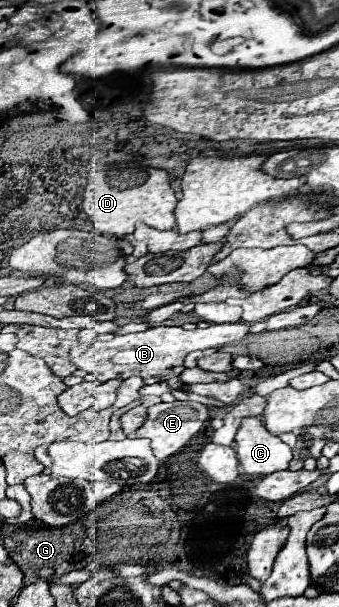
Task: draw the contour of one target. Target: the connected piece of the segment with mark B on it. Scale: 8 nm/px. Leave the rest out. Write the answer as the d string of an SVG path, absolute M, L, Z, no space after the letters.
M235 322L235 324L211 324L207 328L195 328L195 330L183 330L181 326L157 326L151 330L145 330L141 334L126 334L114 336L111 340L95 342L87 352L83 352L71 360L79 370L85 370L101 383L109 378L131 378L141 376L145 384L165 382L169 378L175 378L183 372L183 360L187 354L195 350L207 350L207 348L221 348L225 344L237 342L247 334L247 324Z

